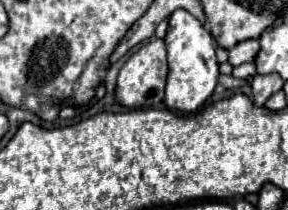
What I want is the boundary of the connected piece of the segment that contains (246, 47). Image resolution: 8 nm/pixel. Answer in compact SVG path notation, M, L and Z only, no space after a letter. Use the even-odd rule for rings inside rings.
M244 40L244 42L240 42L228 50L228 62L232 66L240 66L244 62L254 62L258 48L260 48L258 40Z

